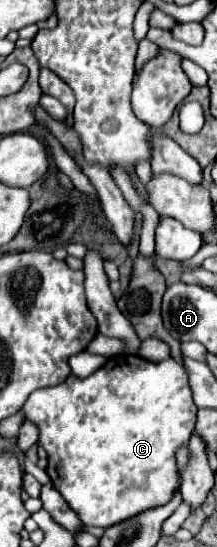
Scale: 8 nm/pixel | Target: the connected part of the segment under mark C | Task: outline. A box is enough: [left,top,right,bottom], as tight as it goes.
[21,354,197,528]

